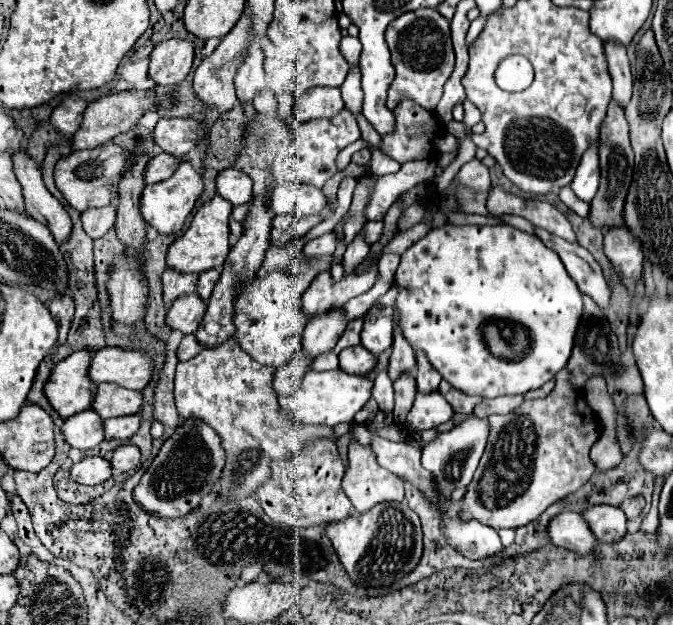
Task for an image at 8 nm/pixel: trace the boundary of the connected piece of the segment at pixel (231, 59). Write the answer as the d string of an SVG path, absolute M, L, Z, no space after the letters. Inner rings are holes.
M243 14L241 20L233 26L233 30L221 40L221 44L213 50L211 56L203 58L203 62L197 66L195 76L193 76L193 94L207 106L219 110L219 112L227 112L233 108L237 96L235 96L235 86L233 86L233 76L243 60L243 50L251 38L251 28L249 28L251 20Z

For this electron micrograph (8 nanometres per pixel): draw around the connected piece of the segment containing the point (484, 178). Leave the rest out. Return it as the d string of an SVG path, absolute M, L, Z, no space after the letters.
M473 158L471 162L467 162L467 164L459 170L455 182L463 184L463 186L469 186L469 188L473 188L473 190L489 190L489 188L491 188L487 166L485 166L481 160L477 160L477 158Z

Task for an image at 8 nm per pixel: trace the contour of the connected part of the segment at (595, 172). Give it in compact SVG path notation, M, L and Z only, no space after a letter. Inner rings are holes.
M597 144L589 148L575 172L575 178L571 182L571 190L575 196L583 202L591 202L599 186L599 154L597 154Z

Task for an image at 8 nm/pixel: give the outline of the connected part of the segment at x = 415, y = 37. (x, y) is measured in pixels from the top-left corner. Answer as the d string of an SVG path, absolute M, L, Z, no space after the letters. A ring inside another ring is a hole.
M429 8L401 14L387 26L385 42L391 50L391 62L395 66L395 80L389 84L387 92L387 108L395 110L395 106L403 98L411 98L425 110L433 112L437 102L441 100L443 84L447 82L455 66L449 20L443 18L437 10Z

